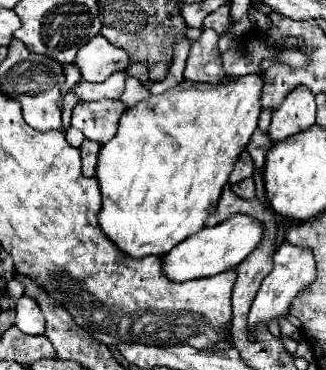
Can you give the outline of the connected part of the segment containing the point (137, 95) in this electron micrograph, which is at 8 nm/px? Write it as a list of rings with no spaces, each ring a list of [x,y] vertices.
[[[129,77],[121,101],[123,101],[127,107],[133,107],[133,105],[137,105],[139,101],[143,101],[143,99],[147,99],[147,97],[149,97],[149,89],[143,87],[135,77]]]

